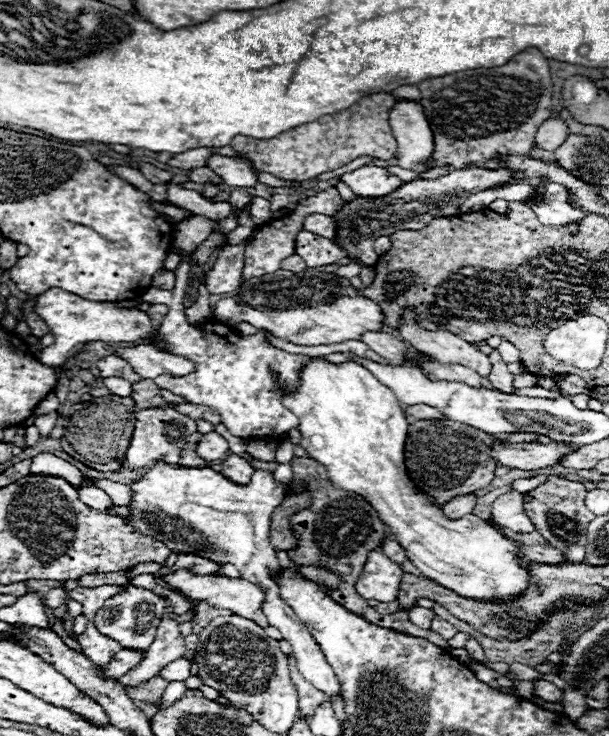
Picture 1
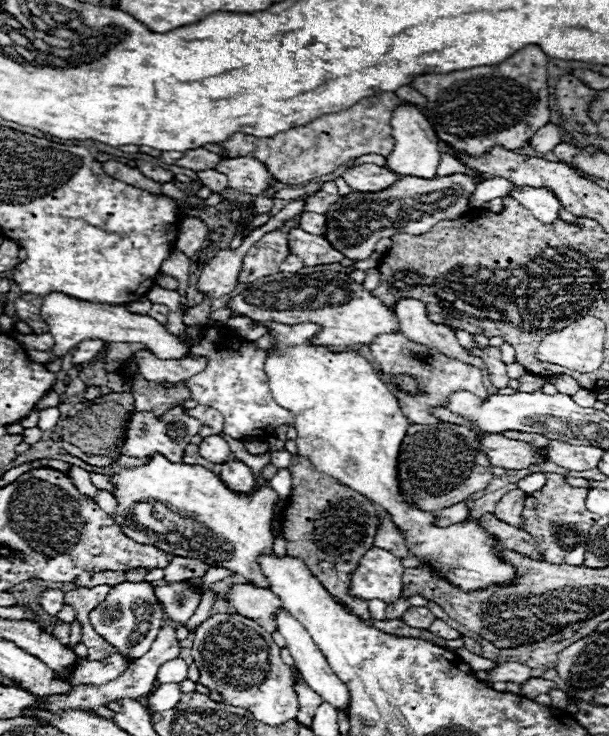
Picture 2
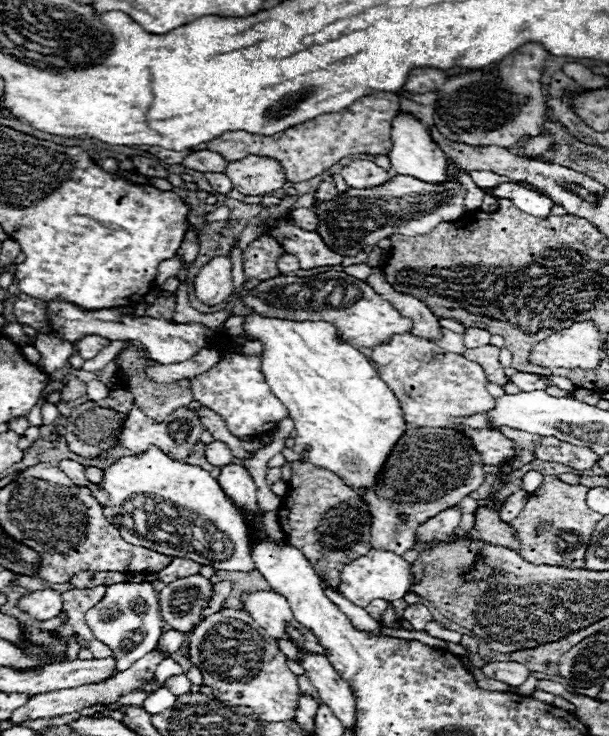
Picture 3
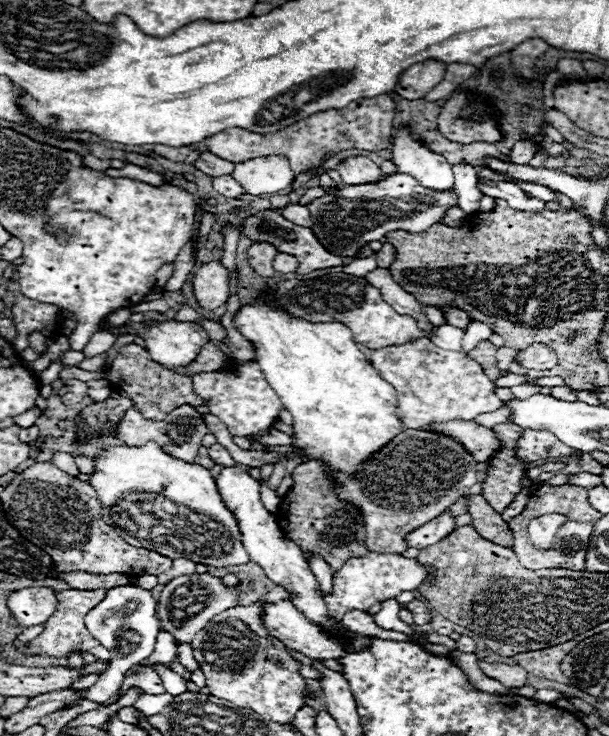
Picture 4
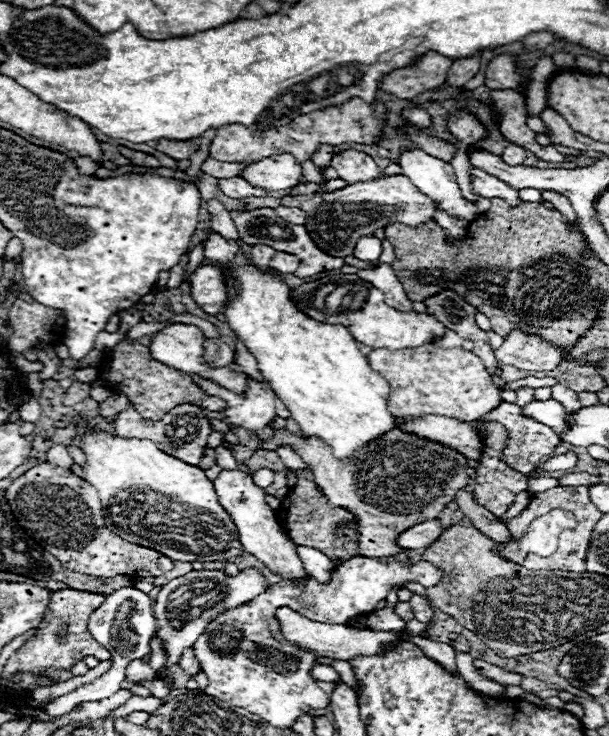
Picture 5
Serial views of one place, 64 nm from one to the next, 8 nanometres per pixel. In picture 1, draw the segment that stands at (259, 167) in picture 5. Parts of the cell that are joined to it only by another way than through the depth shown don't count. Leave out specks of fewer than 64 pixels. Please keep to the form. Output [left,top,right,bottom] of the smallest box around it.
[208,154,258,188]

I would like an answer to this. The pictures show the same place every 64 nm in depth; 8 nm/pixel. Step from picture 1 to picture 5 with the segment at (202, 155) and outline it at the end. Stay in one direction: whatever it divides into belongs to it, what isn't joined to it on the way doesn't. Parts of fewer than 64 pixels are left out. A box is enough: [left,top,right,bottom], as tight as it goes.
[202,158,250,178]

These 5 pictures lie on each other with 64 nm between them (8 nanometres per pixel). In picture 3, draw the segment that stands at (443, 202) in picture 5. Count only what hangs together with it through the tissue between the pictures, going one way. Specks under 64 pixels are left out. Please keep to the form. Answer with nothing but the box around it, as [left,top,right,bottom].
[388,114,450,184]

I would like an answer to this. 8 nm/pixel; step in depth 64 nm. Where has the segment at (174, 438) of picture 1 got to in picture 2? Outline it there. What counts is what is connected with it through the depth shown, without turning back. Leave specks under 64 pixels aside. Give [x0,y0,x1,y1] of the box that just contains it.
[122,408,202,462]

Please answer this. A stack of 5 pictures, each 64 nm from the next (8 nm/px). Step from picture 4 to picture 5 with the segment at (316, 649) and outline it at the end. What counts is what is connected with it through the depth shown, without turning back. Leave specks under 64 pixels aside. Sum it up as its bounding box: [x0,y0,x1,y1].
[276,608,430,660]

